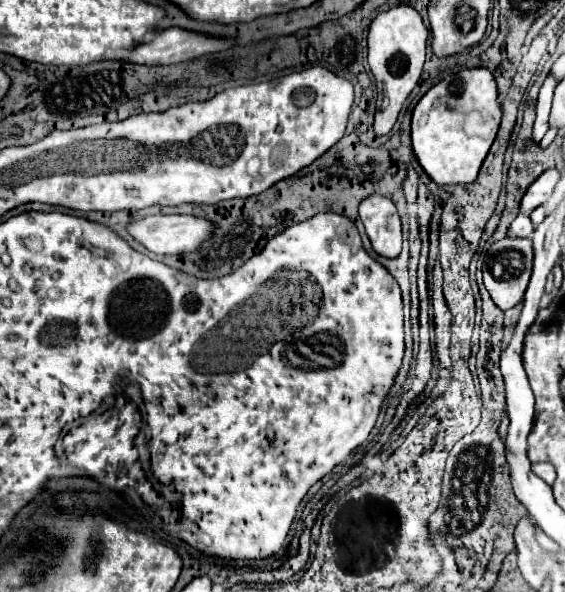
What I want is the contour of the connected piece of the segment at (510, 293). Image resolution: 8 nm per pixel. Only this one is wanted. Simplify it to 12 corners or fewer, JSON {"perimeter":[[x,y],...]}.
{"perimeter":[[529,239],[489,247],[485,283],[501,311],[523,299],[533,263]]}

